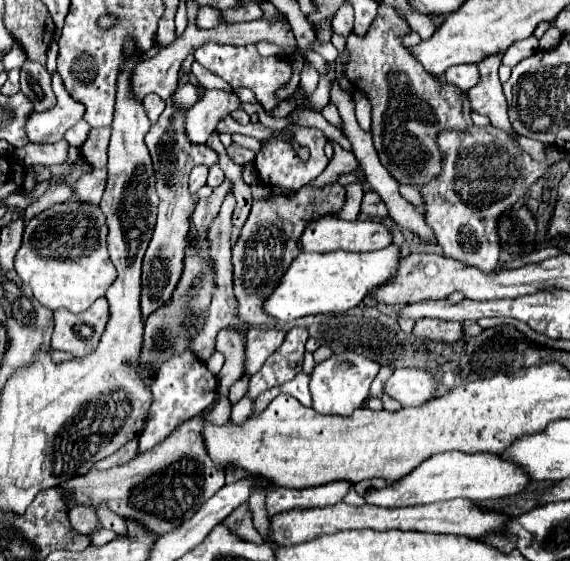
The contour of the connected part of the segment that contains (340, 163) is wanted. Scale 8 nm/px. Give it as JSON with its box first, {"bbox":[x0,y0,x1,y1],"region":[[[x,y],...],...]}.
{"bbox":[313,141,359,186],"region":[[[330,141],[333,144],[334,155],[329,162],[329,166],[325,168],[325,172],[319,176],[319,180],[313,182],[313,186],[323,186],[323,184],[329,184],[329,182],[337,182],[339,174],[345,174],[345,172],[353,172],[359,168],[359,162],[355,158],[355,154],[343,150],[339,146],[339,142]]]}

